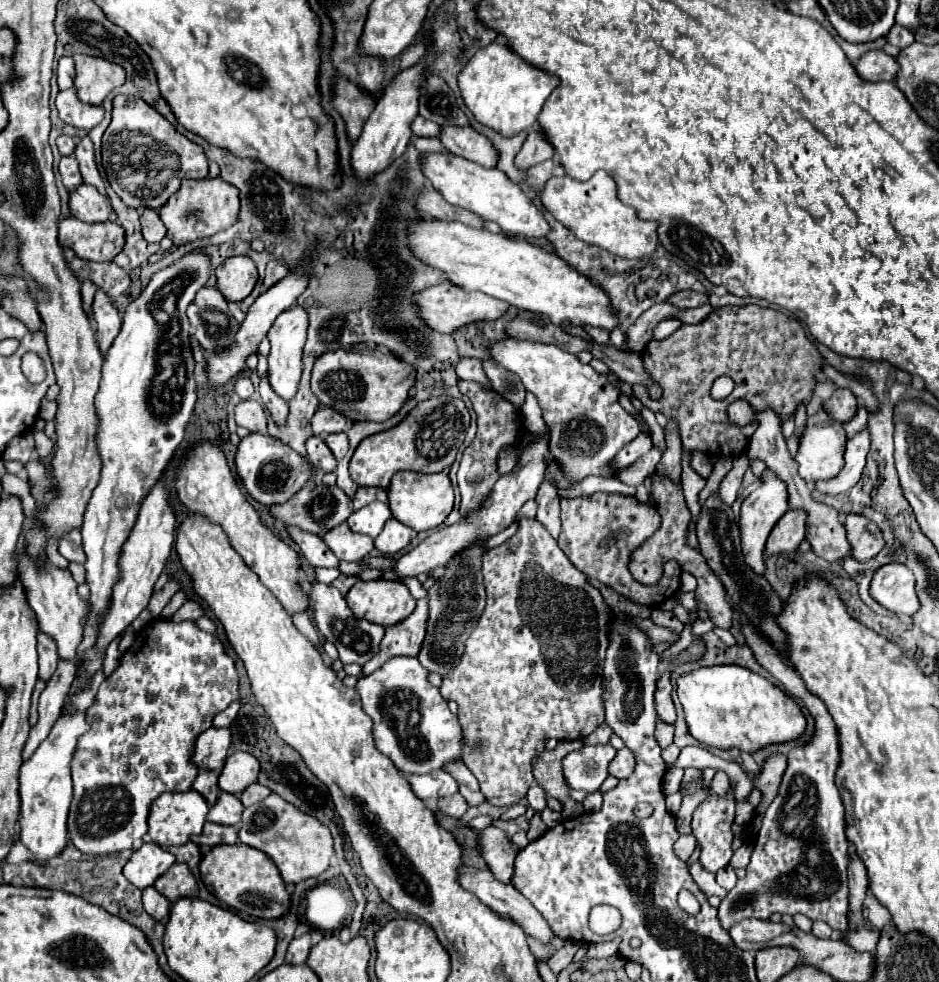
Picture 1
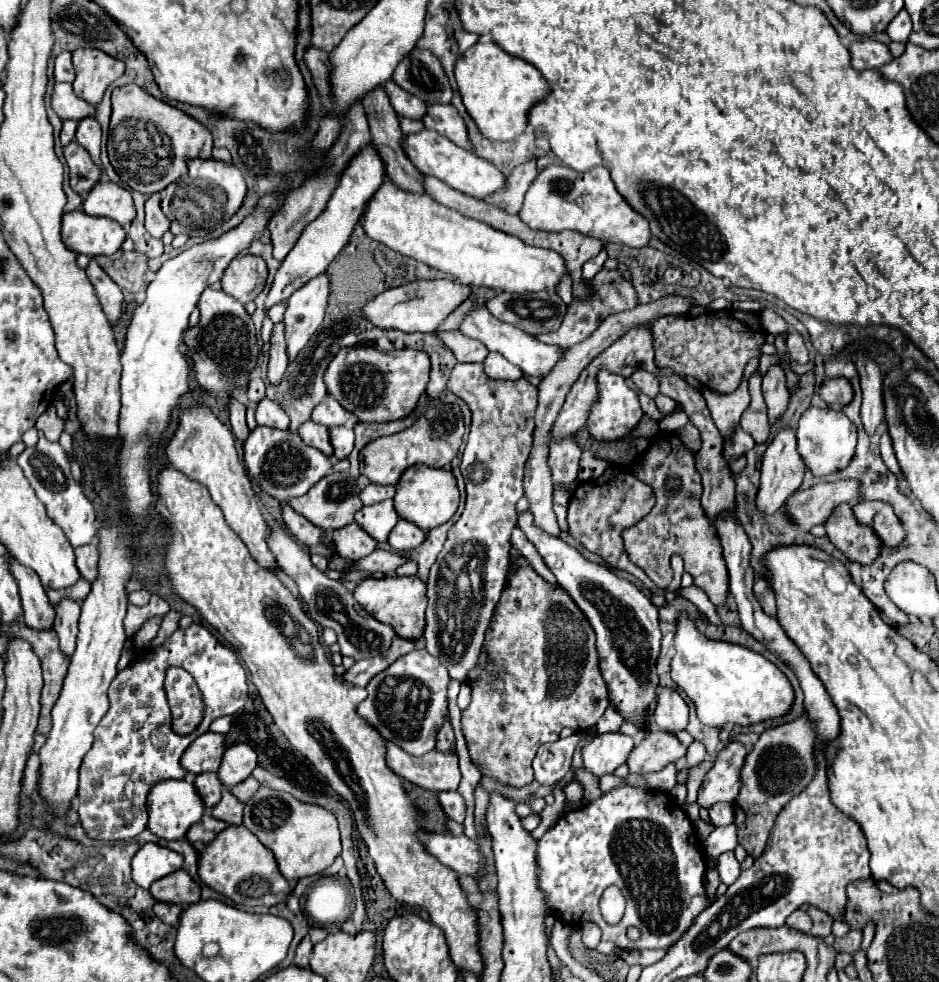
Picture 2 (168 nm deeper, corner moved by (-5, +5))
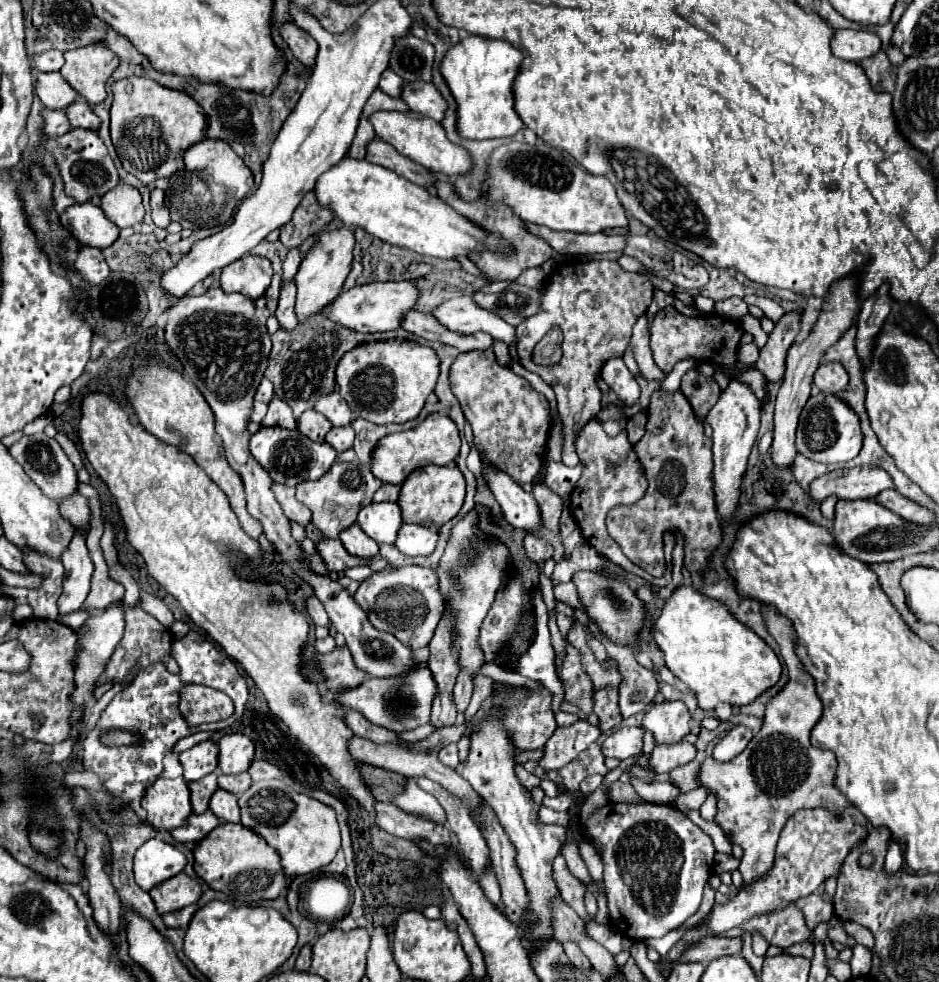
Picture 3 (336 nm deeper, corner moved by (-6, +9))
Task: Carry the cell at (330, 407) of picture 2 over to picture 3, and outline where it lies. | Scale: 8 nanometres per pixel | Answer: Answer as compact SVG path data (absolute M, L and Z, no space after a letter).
M331 392L327 396L321 396L315 404L315 410L321 412L323 416L327 416L327 420L333 426L351 426L353 414L349 404L343 400L343 396L339 396L339 392Z

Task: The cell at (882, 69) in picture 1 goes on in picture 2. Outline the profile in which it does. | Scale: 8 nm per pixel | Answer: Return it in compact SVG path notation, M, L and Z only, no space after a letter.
M864 40L864 42L854 42L850 46L852 54L852 66L856 70L866 70L866 68L882 68L884 64L892 62L890 50L886 44L876 42L876 40Z

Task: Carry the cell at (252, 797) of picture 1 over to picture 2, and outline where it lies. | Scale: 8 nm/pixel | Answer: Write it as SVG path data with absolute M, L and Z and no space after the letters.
M250 776L250 778L246 778L244 782L236 784L236 786L232 788L232 794L234 794L240 802L246 802L246 800L250 800L250 796L254 796L254 792L256 792L258 788L260 788L258 780L256 780L254 776Z

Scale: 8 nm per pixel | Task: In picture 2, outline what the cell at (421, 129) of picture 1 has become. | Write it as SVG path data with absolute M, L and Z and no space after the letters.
M390 80L384 84L384 88L386 88L386 94L390 96L390 102L398 116L412 118L412 120L422 120L422 116L426 116L426 104L422 100L418 100L418 96L398 88Z

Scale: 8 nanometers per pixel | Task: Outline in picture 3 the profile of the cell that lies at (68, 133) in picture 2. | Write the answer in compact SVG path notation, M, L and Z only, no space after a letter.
M43 108L41 116L45 120L45 126L43 126L43 134L45 136L61 136L61 134L65 134L71 128L71 124L69 124L69 120L67 120L63 110Z

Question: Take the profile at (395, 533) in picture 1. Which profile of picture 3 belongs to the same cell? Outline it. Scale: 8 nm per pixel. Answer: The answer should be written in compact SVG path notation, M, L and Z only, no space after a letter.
M403 524L395 546L405 556L429 556L437 546L439 530L419 524Z

